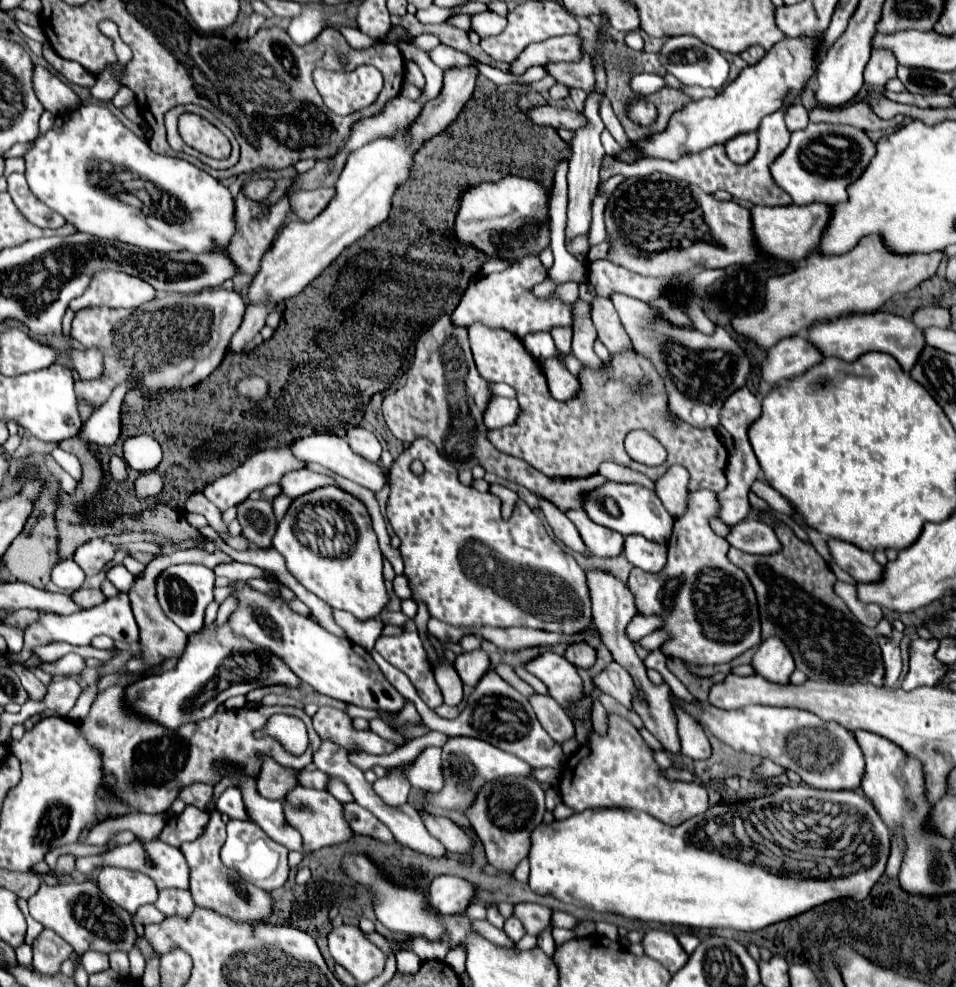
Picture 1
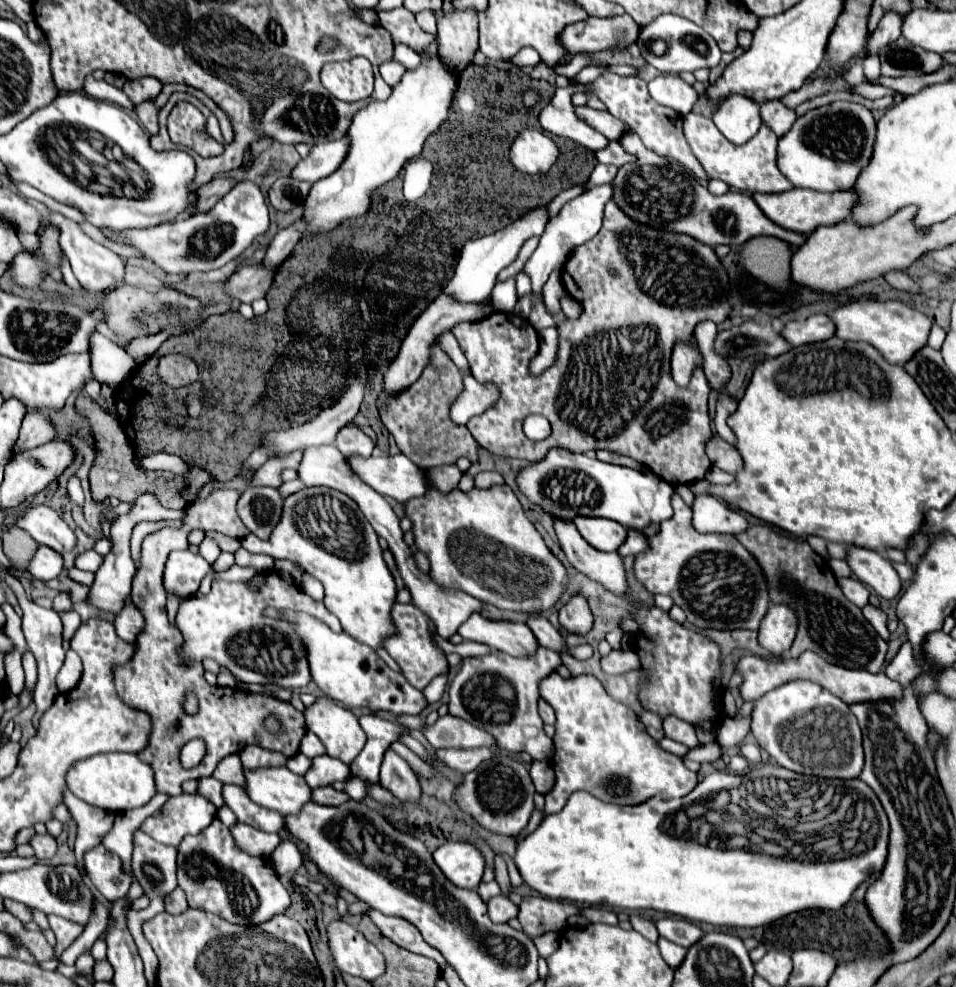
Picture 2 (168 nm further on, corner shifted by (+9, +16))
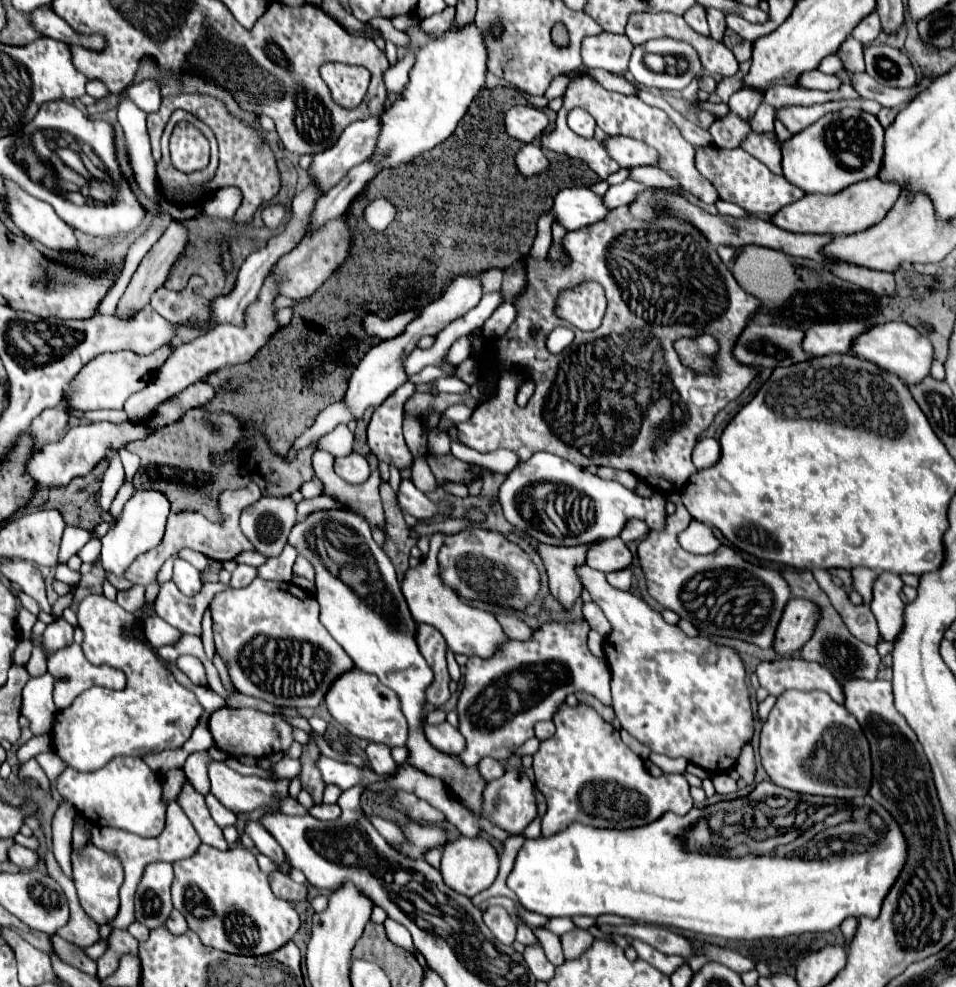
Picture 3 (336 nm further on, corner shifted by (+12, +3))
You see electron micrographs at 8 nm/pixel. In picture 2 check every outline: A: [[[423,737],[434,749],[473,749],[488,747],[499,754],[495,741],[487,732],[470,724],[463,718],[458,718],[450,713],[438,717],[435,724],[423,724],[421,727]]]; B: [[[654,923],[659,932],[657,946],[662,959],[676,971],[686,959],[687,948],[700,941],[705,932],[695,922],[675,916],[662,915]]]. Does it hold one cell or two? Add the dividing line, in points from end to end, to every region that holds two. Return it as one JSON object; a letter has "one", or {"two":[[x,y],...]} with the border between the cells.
{"A":"one","B":{"two":[[659,937],[665,937],[686,949]]}}

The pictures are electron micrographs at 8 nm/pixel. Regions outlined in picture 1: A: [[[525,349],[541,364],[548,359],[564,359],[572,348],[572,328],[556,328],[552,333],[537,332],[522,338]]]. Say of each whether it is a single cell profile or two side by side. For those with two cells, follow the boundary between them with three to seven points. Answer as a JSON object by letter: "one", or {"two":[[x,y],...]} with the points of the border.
{"A":{"two":[[551,333],[550,336],[556,347],[560,351],[567,353]]}}

